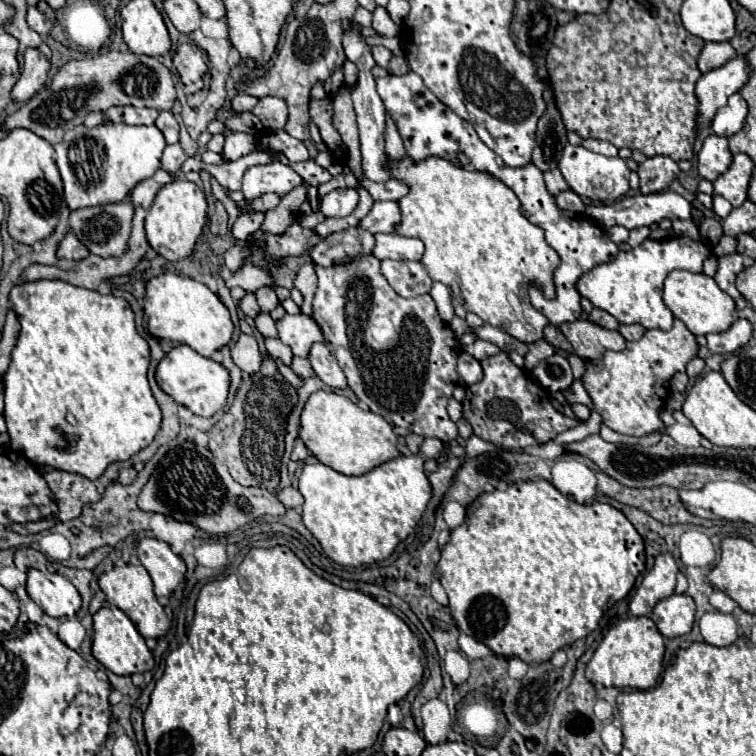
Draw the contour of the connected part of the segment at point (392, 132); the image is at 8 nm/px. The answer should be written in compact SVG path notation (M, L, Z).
M390 115L386 119L386 123L388 123L388 129L386 129L386 153L388 153L388 159L390 161L400 161L400 159L406 157L406 151L404 151L404 145L402 145L402 137L398 135L396 125L394 125Z

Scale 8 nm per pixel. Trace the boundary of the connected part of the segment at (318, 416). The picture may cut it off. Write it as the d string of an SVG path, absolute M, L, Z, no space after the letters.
M316 391L310 395L302 411L300 439L320 463L344 475L364 475L400 455L400 437L394 433L392 423L372 411L360 409L348 397L332 391Z

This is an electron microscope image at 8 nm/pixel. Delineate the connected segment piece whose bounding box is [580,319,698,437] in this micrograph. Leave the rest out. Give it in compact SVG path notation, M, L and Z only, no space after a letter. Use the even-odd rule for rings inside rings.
M674 319L670 331L650 329L640 341L626 343L622 351L608 351L604 357L600 357L600 361L586 361L586 373L580 381L604 425L616 433L644 437L652 431L664 429L664 423L658 417L660 409L664 407L660 383L668 383L674 373L684 371L688 361L696 357L696 351L696 337L680 319Z

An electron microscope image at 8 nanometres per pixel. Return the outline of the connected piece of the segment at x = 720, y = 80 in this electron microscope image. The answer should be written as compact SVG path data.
M738 55L730 59L726 65L712 69L700 77L696 83L696 95L698 95L698 109L700 127L708 125L716 113L716 109L724 107L728 101L728 95L738 93L742 85L748 81L748 59L746 55Z

